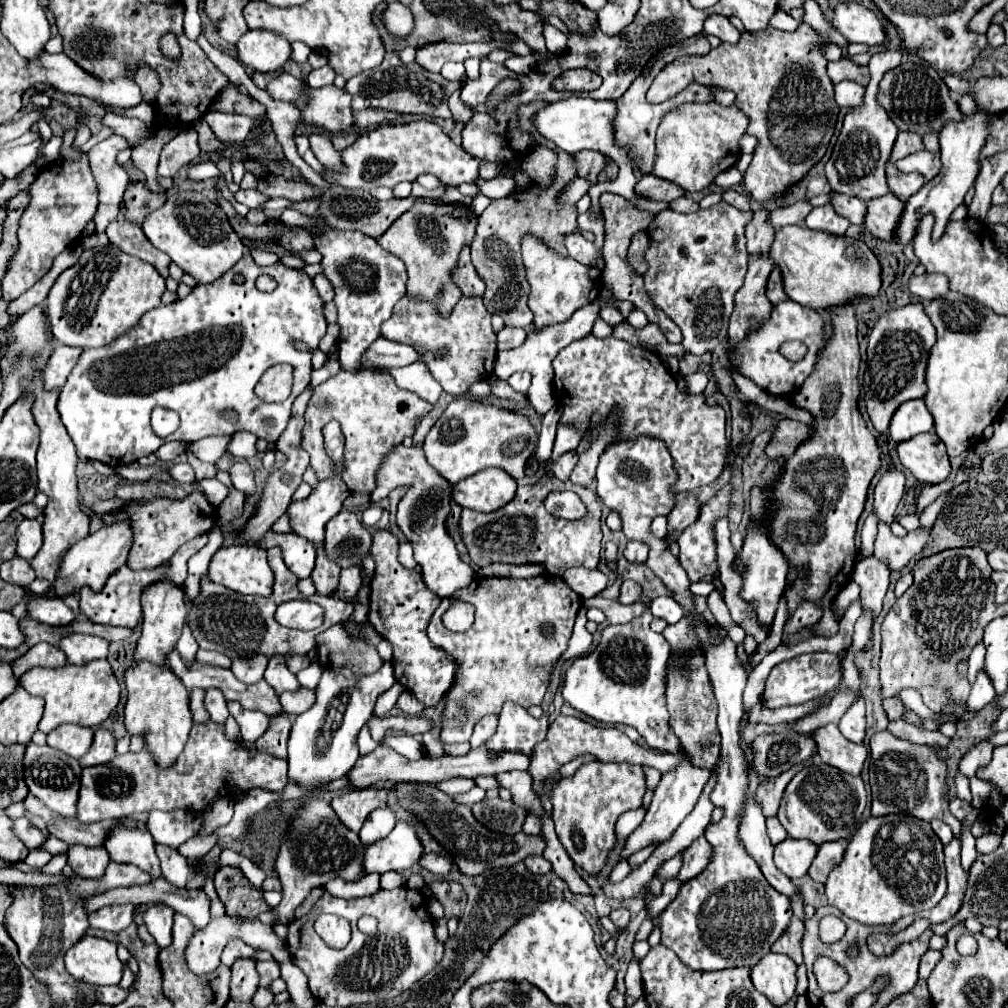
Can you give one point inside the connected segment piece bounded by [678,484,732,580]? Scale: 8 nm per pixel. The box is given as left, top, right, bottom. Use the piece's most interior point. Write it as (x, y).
(697, 545)

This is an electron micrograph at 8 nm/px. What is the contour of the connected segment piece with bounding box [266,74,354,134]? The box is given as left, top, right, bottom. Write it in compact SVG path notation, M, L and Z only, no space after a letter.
M280 74L278 78L274 78L268 84L266 92L270 92L270 96L274 100L282 100L282 102L288 102L288 104L296 106L300 110L300 122L306 124L306 126L320 128L320 130L324 130L328 134L346 134L354 126L350 96L346 96L346 92L338 90L336 86L326 86L326 88L314 90L314 88L302 84L298 78L290 76L290 74Z

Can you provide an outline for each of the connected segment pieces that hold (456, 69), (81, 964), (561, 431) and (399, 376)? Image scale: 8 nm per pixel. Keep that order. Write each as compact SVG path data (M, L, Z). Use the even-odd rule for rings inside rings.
M446 62L442 66L442 72L440 72L446 80L458 80L458 82L464 82L466 80L466 72L464 72L464 64L462 62Z
M84 936L66 952L66 972L88 984L118 984L122 962L116 956L116 942Z
M558 428L556 432L556 442L554 442L554 448L552 448L552 454L550 458L546 460L546 464L550 464L552 460L558 460L558 456L566 454L566 452L572 452L576 446L578 446L578 432L574 432L572 428Z
M414 362L412 366L404 366L404 368L392 368L390 374L394 376L400 388L418 394L422 400L430 404L436 404L442 394L442 386L430 376L428 368L422 362Z

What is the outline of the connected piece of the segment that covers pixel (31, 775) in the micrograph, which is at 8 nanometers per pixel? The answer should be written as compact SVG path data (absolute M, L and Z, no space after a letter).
M34 742L26 744L24 752L24 780L30 790L38 800L42 800L52 812L58 812L66 818L74 818L74 802L78 798L78 788L80 788L80 770L78 760L54 750L50 746L36 746Z

